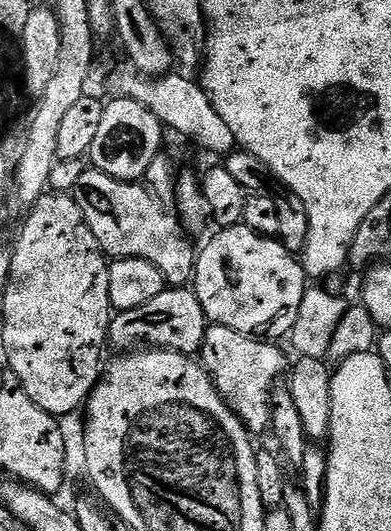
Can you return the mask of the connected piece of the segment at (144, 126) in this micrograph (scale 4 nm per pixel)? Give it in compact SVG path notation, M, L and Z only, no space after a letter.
M116 97L113 103L109 102L105 106L102 113L102 125L98 125L98 133L94 137L94 145L90 145L87 158L92 159L91 166L97 171L106 173L115 179L121 179L124 183L140 181L145 178L150 163L154 161L156 155L161 154L164 143L164 134L166 128L163 123L158 121L158 117L154 117L154 113L150 113L150 109L146 109L146 105L142 105L133 99Z

